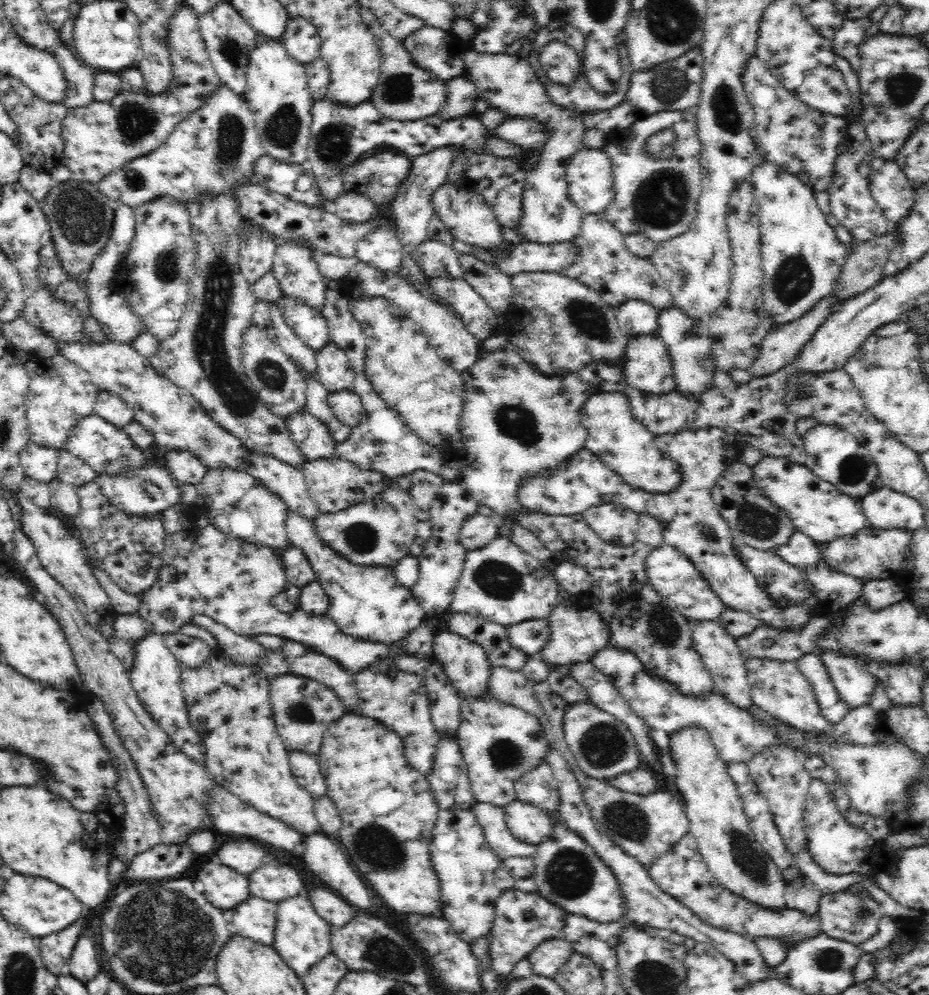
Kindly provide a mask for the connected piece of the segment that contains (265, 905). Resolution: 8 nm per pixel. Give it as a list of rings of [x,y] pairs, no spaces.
[[[250,896],[232,909],[234,918],[229,923],[232,934],[271,946],[274,942],[277,902]]]

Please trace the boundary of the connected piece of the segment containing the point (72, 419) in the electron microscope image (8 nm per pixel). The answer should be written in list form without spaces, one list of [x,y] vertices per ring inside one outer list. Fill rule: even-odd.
[[[60,354],[50,358],[42,357],[41,366],[40,376],[37,375],[30,382],[25,397],[30,441],[40,446],[62,449],[76,423],[93,413],[100,391],[84,369]]]

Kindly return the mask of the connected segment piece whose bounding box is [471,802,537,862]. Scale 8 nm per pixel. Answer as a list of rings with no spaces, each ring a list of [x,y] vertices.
[[[476,802],[472,804],[471,810],[484,829],[487,844],[500,862],[513,857],[533,858],[536,856],[536,845],[524,843],[510,832],[505,821],[504,807]]]

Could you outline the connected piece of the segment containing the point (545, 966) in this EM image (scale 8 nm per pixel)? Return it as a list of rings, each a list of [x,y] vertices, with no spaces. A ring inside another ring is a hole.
[[[551,938],[541,942],[527,956],[536,975],[553,979],[560,967],[564,967],[574,952],[571,944],[564,938]]]

